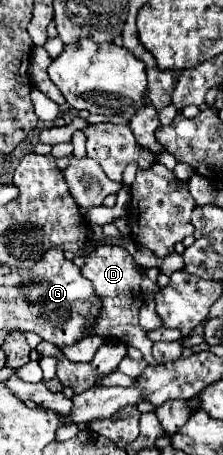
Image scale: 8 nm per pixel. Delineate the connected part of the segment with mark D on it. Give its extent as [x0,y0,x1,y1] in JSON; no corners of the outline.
[81,245,158,366]

